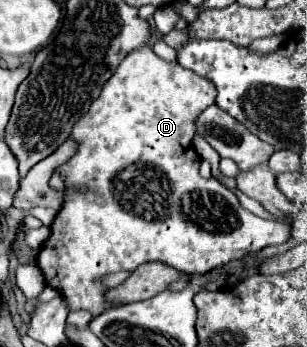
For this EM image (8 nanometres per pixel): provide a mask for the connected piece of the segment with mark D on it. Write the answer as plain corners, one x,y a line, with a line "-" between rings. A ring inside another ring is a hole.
145,44
143,48
137,48
133,52
129,52
125,56
125,60
121,62
121,66
115,70
113,78
109,78
109,82
105,82
103,90
101,90
101,96
91,104
89,112
85,116
81,116
81,120
73,126
71,130
71,140
77,142
77,152
63,164
59,166
55,172
63,178
65,182
65,200
63,200
63,206
61,210
57,212
53,224
51,224
51,236
49,240
41,246
39,254
37,254
37,266
45,278
45,284
51,286
53,290
57,290
67,308
73,312
73,310
87,310
91,312
93,316
101,314
106,309
110,308
111,305
107,303
105,292
107,288
101,284
101,278
107,276
107,274
113,274
113,272
119,272
119,270
135,270
139,264
143,262
153,262
153,260
159,260
159,262
165,262
185,274
195,274
195,272
209,272
221,264
227,264
229,260
235,260
235,258
243,258
247,256
249,252
257,252
265,246
275,246
275,244
283,244
291,238
291,228
289,224
283,224
283,222
271,222
271,220
263,220
255,214
251,214
249,210
245,210
237,196
227,190
223,184
219,184
215,178
201,178
199,176
199,156
191,144
193,140
193,122
197,118
197,114
201,110
205,110
209,104
215,102
215,96
217,96
217,90
213,86
213,82
209,82
207,78
201,78
199,74
195,74
193,70
187,70
183,68
179,62
169,62
169,60
163,60
159,58
153,48
149,44

